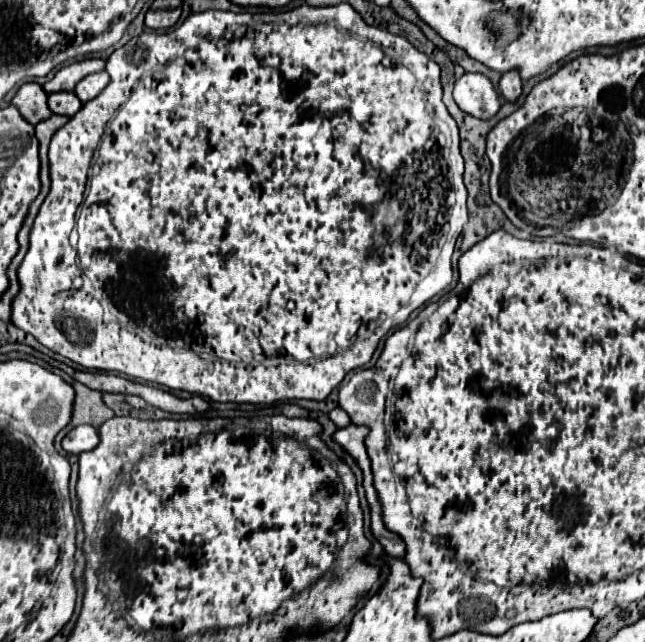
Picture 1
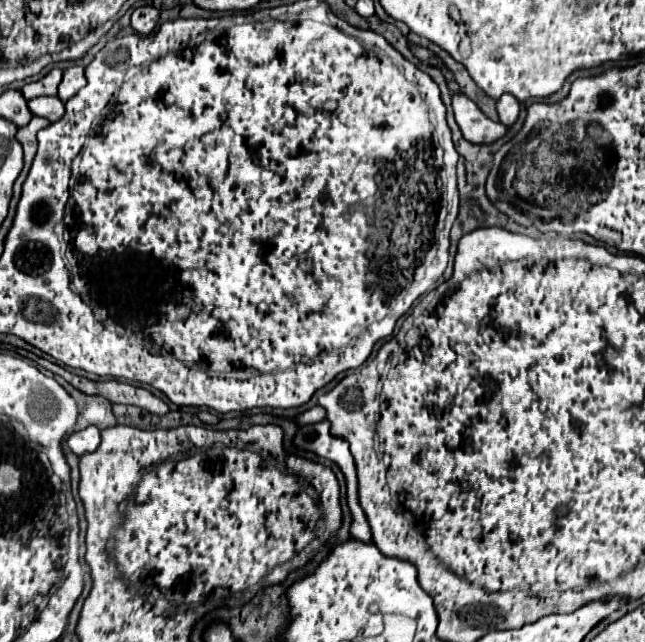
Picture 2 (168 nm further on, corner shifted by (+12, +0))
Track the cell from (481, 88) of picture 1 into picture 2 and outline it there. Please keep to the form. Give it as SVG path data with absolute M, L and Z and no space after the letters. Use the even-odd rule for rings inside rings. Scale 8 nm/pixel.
M452 96L452 108L456 122L464 138L472 144L492 144L506 136L506 126L490 120L468 96Z

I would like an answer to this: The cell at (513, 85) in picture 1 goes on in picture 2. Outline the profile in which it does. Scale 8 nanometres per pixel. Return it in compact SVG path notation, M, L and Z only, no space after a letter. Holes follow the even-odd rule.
M510 94L500 96L500 100L498 100L498 114L500 114L500 122L510 128L518 120L520 102L514 96L510 96Z

